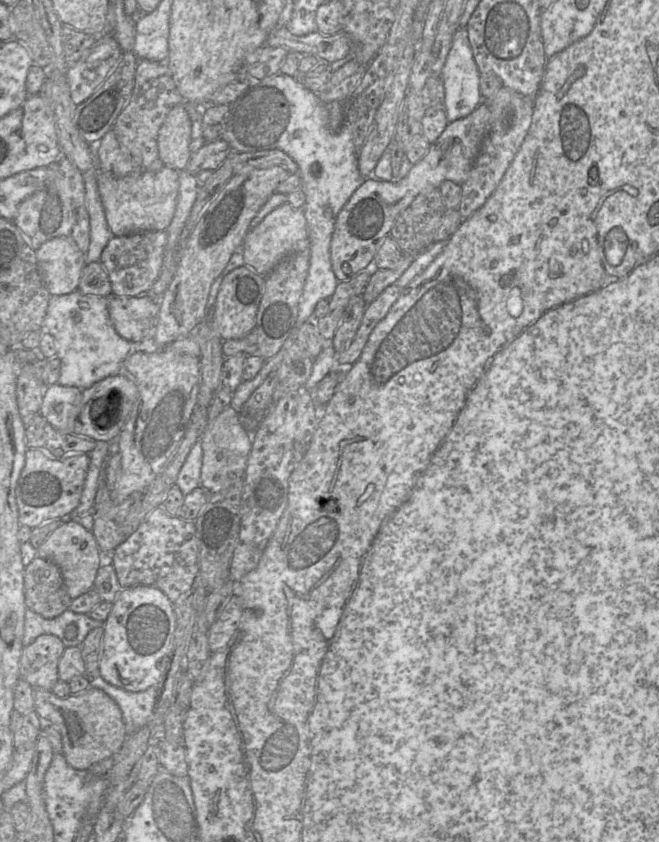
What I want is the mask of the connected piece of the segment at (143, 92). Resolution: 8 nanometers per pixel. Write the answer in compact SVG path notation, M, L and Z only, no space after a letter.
M139 59L131 97L117 118L113 130L120 144L140 164L143 170L156 172L165 165L159 158L158 133L168 113L176 105L189 103L179 92L167 60L159 62Z

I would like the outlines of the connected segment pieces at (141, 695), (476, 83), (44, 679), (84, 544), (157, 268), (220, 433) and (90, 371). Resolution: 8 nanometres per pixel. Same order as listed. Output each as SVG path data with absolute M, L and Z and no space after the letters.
M95 676L90 677L90 687L104 691L118 704L127 735L152 721L158 695L156 686L142 692L128 692L109 684L101 676Z
M458 28L441 72L445 89L445 113L449 122L464 118L482 102L480 72L467 28Z
M51 634L40 635L22 649L20 678L33 688L51 691L59 680L58 664L65 648L58 637Z
M64 520L37 548L37 557L53 561L60 569L70 598L93 589L98 569L104 563L104 556L98 548L92 531L86 530L76 521Z
M166 231L138 232L111 238L101 254L100 262L107 272L112 295L136 297L149 291L160 274L167 240Z
M227 406L213 421L207 423L201 436L202 467L201 487L214 494L227 489L240 478L244 478L248 456L252 448L252 433L248 433L239 420L238 412Z
M79 290L50 296L42 331L55 339L57 357L61 361L58 384L87 389L94 383L118 374L125 358L134 350L129 341L114 329L108 313L108 297L85 295Z

